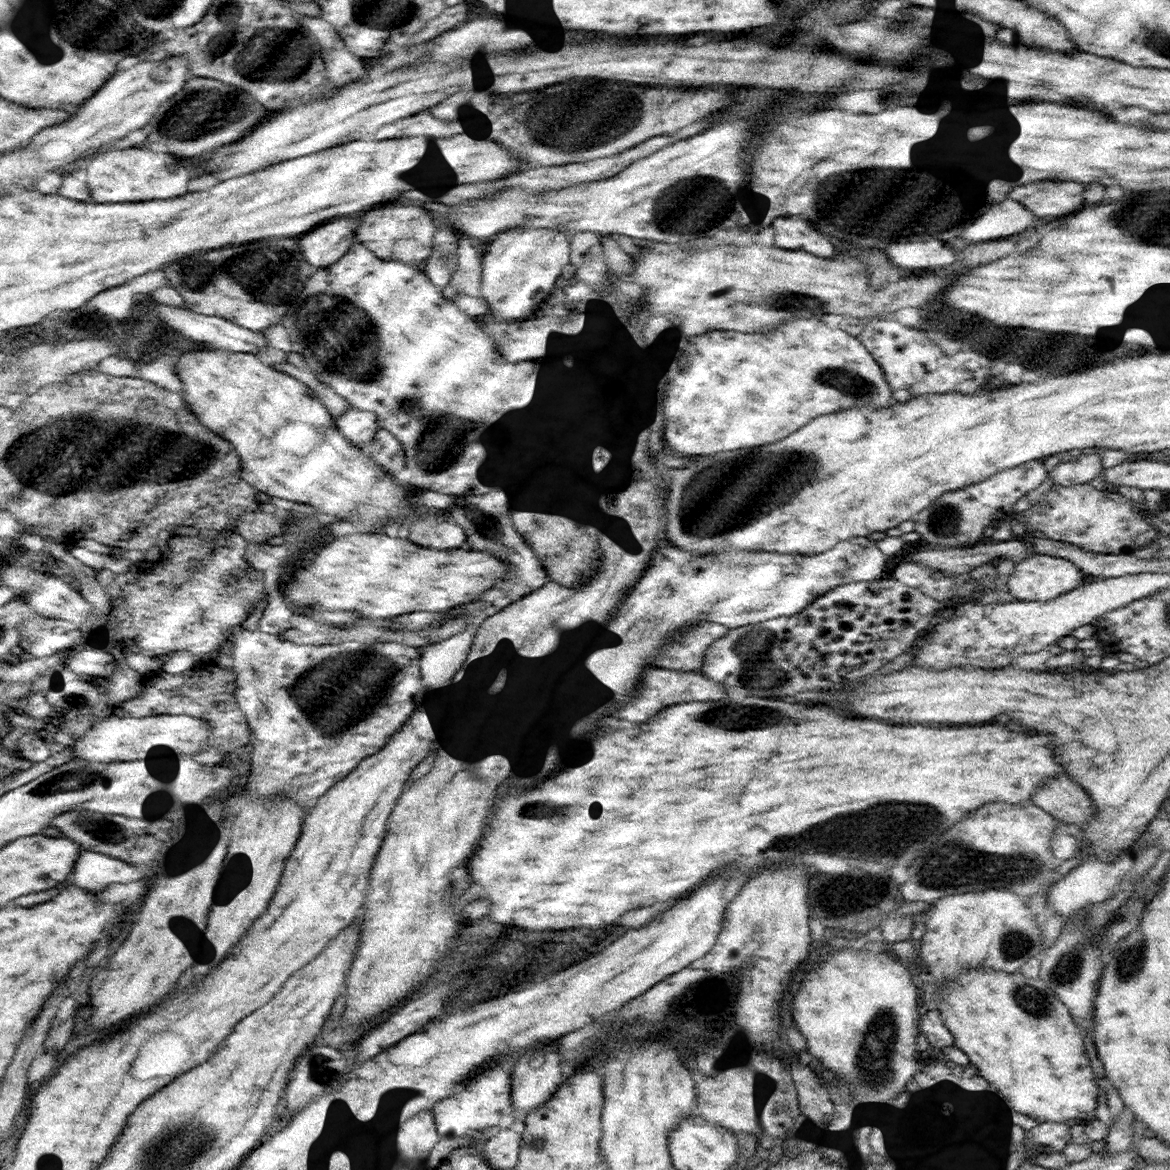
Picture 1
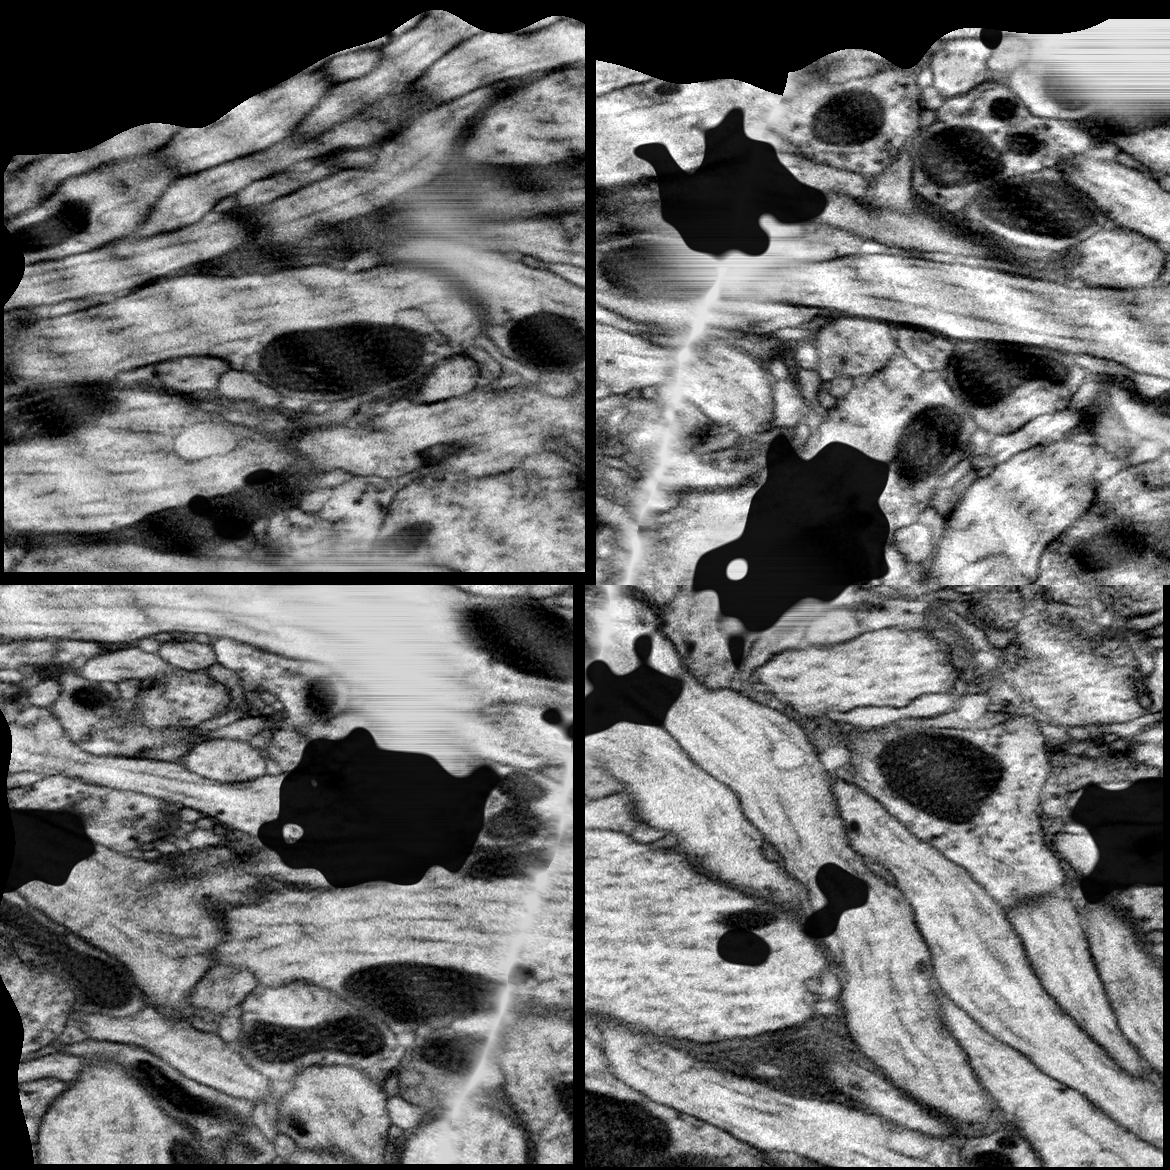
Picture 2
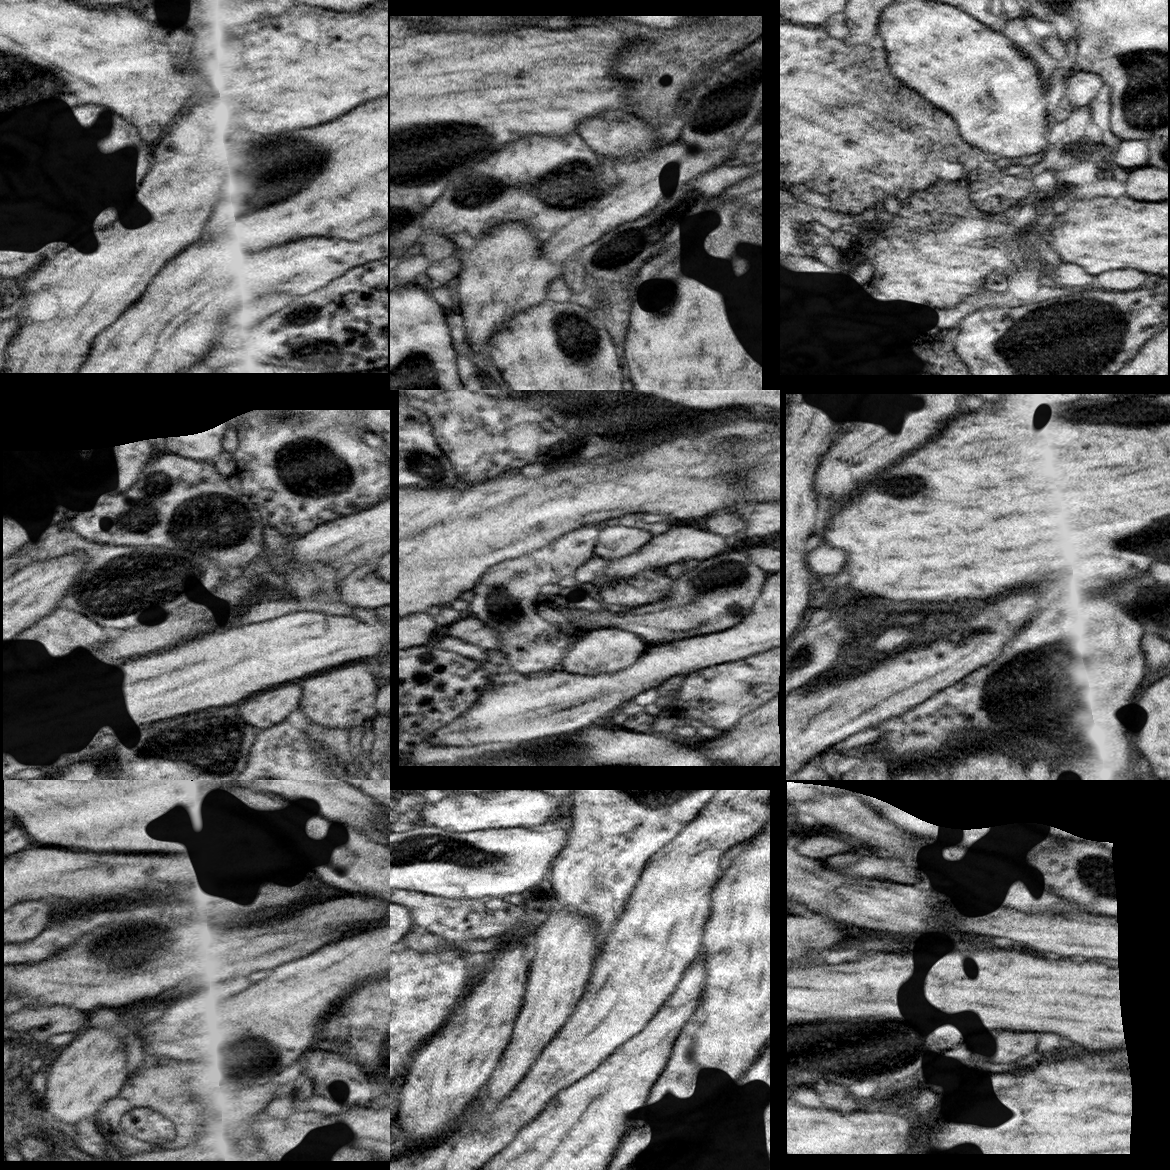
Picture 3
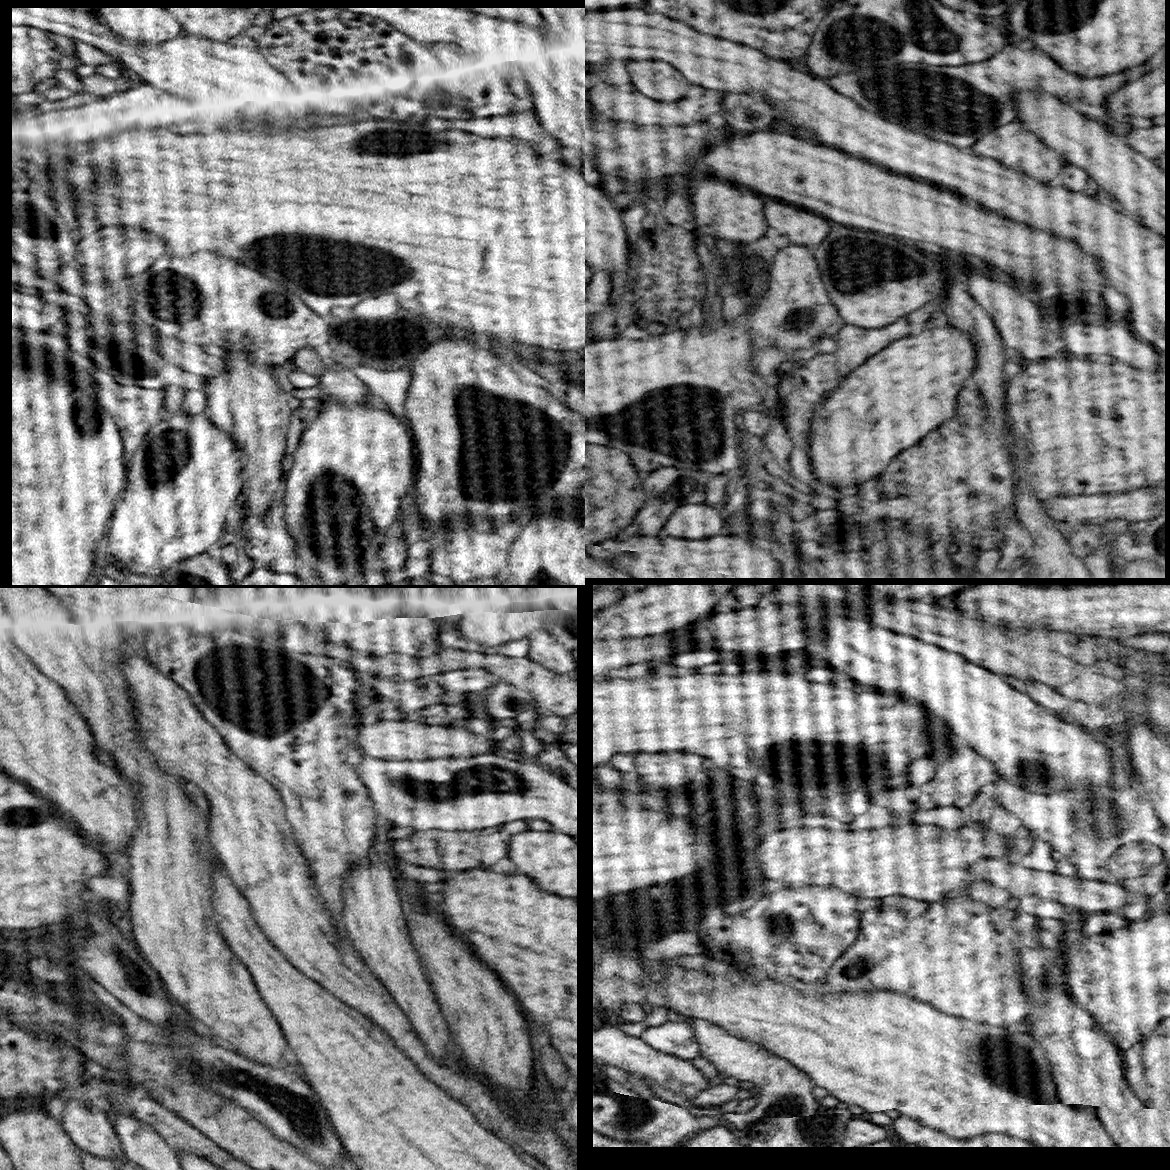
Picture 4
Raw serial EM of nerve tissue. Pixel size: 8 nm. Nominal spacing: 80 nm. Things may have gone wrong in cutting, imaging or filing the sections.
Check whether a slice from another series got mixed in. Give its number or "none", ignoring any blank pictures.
none

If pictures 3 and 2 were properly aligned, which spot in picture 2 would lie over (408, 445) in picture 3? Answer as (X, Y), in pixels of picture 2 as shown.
(411, 529)

